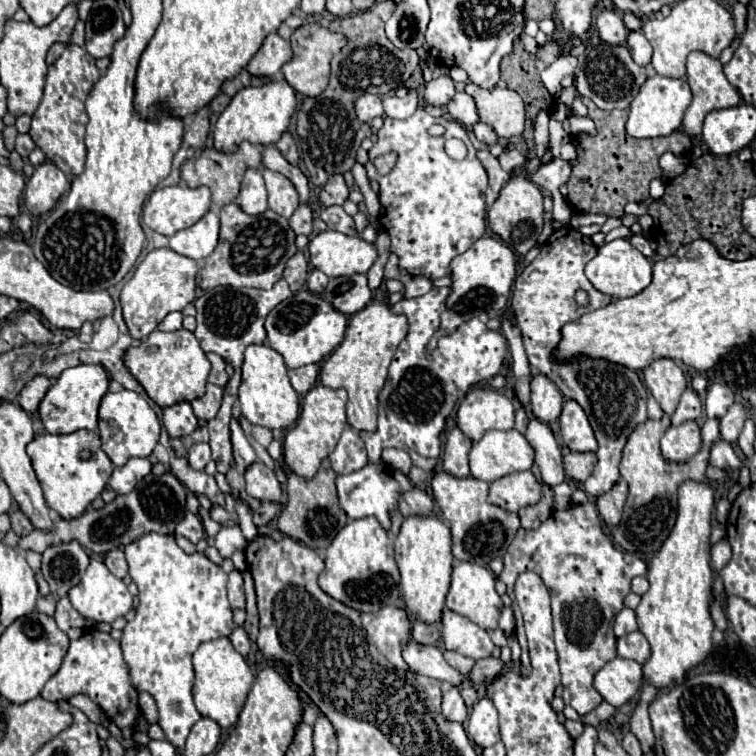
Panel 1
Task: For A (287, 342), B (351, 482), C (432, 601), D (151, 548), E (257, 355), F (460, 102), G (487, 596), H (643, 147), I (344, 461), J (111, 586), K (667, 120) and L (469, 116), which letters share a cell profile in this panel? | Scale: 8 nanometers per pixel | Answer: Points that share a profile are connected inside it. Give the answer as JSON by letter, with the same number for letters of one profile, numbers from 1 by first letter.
{"A":1,"B":2,"C":3,"D":4,"E":5,"F":6,"G":7,"H":8,"I":9,"J":10,"K":11,"L":6}

